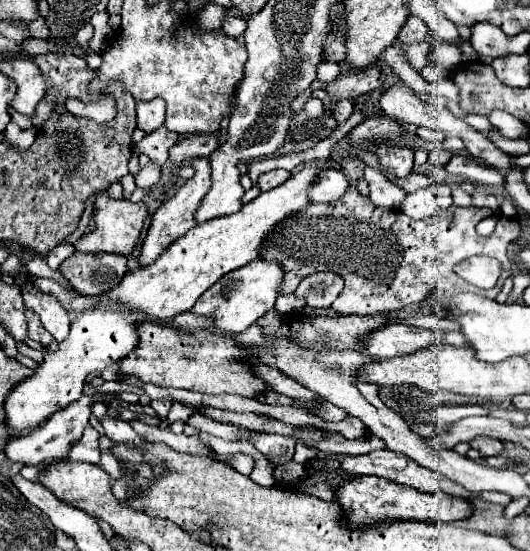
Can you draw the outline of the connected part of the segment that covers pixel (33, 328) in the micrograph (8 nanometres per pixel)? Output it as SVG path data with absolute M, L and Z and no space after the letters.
M26 309L26 323L28 323L28 337L30 339L34 339L34 341L38 341L40 345L50 345L52 341L54 341L54 337L42 327L42 323L40 323L40 317L38 317L38 313L36 311L32 311L32 309Z

